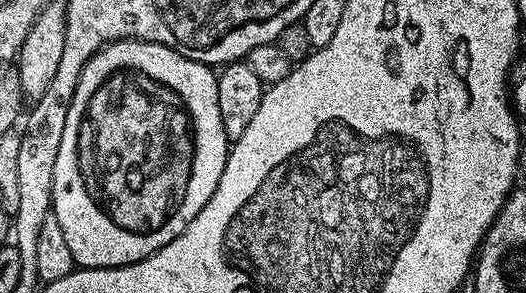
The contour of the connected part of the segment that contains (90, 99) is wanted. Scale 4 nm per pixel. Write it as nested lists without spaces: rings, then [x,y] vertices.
[[[121,39],[101,47],[80,73],[74,95],[66,109],[64,137],[60,137],[60,149],[56,153],[52,213],[60,223],[75,264],[79,268],[123,267],[164,249],[168,241],[180,237],[180,233],[188,229],[192,217],[196,217],[196,213],[208,205],[212,193],[216,193],[216,185],[220,185],[220,173],[224,173],[227,154],[228,140],[224,133],[224,121],[220,121],[218,76],[207,64],[197,63],[164,45],[143,39]]]

